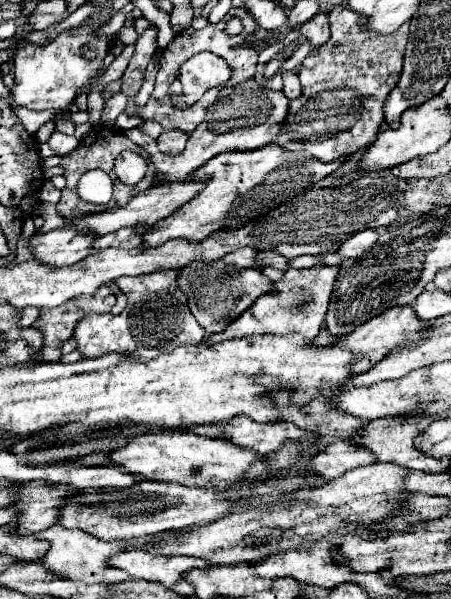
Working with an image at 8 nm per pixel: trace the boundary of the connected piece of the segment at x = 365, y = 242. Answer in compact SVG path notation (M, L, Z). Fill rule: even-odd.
M365 230L365 232L361 232L361 234L349 238L347 242L343 242L343 246L341 246L341 250L339 250L337 254L339 254L341 260L347 260L347 258L351 258L351 256L359 256L359 254L363 254L367 248L371 248L377 240L379 240L379 234L377 234L375 230Z

